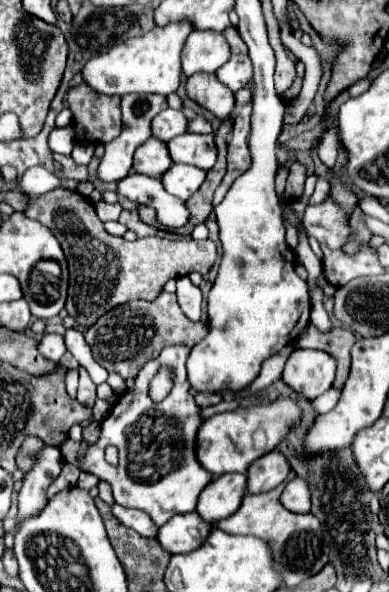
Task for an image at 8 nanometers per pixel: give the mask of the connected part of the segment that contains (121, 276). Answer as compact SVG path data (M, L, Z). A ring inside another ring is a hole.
M57 187L37 199L31 199L25 215L49 227L59 239L69 261L69 297L65 309L73 319L79 319L77 325L85 329L111 307L133 299L155 299L169 279L177 279L193 271L205 275L217 257L217 245L211 239L143 237L137 241L125 241L123 237L115 237L105 231L91 201L65 187Z

